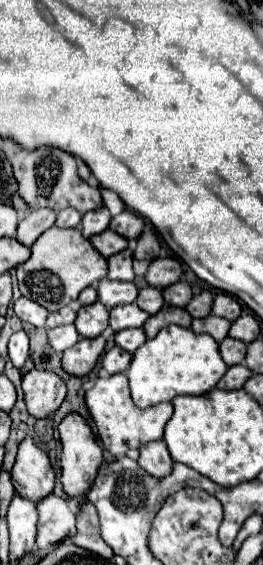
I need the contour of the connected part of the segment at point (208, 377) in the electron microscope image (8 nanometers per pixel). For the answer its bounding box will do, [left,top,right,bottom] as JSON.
[128,325,226,409]

